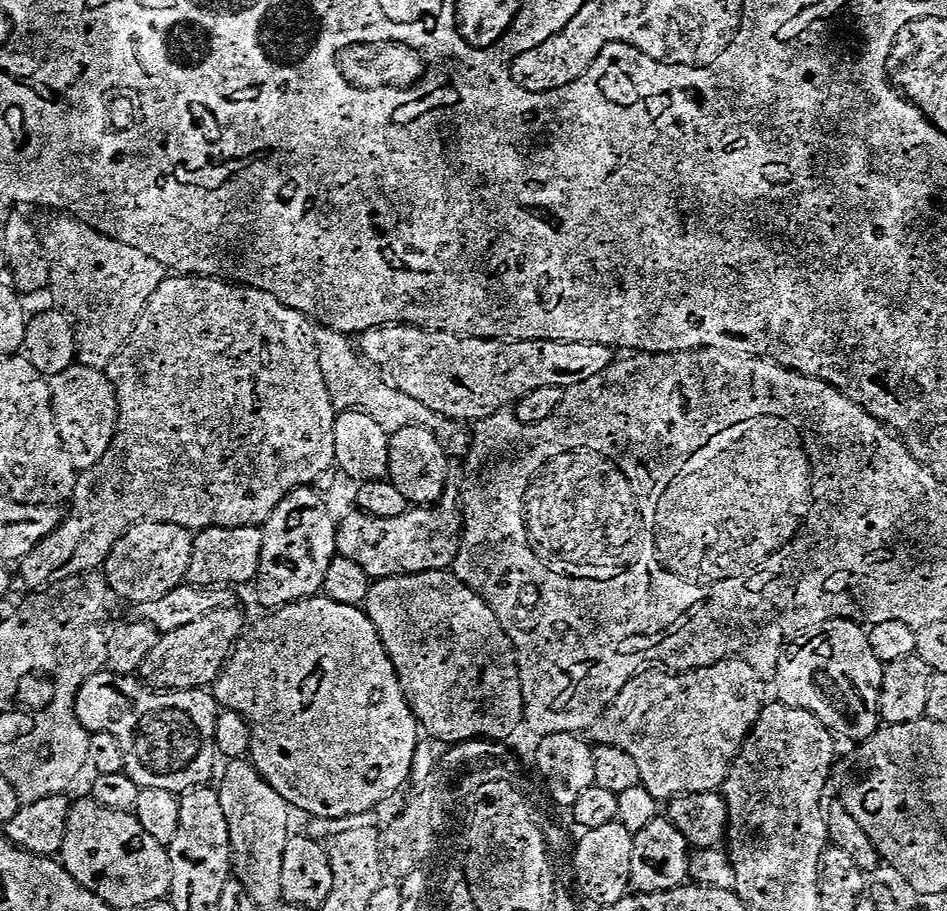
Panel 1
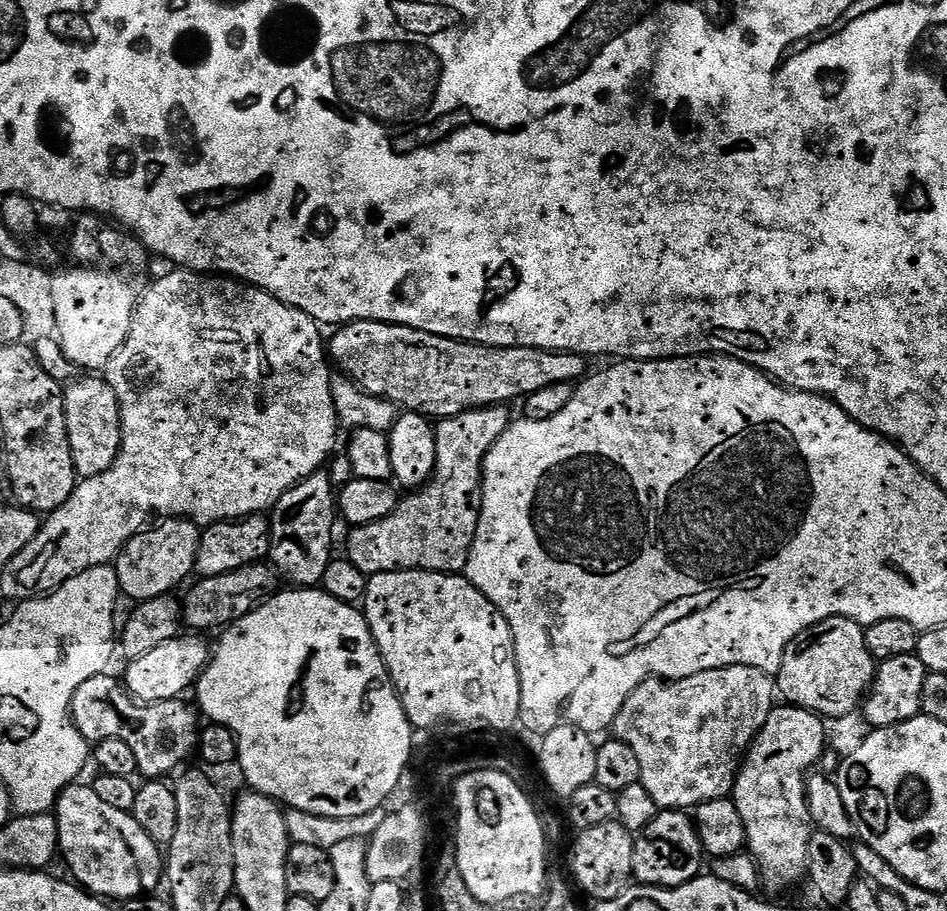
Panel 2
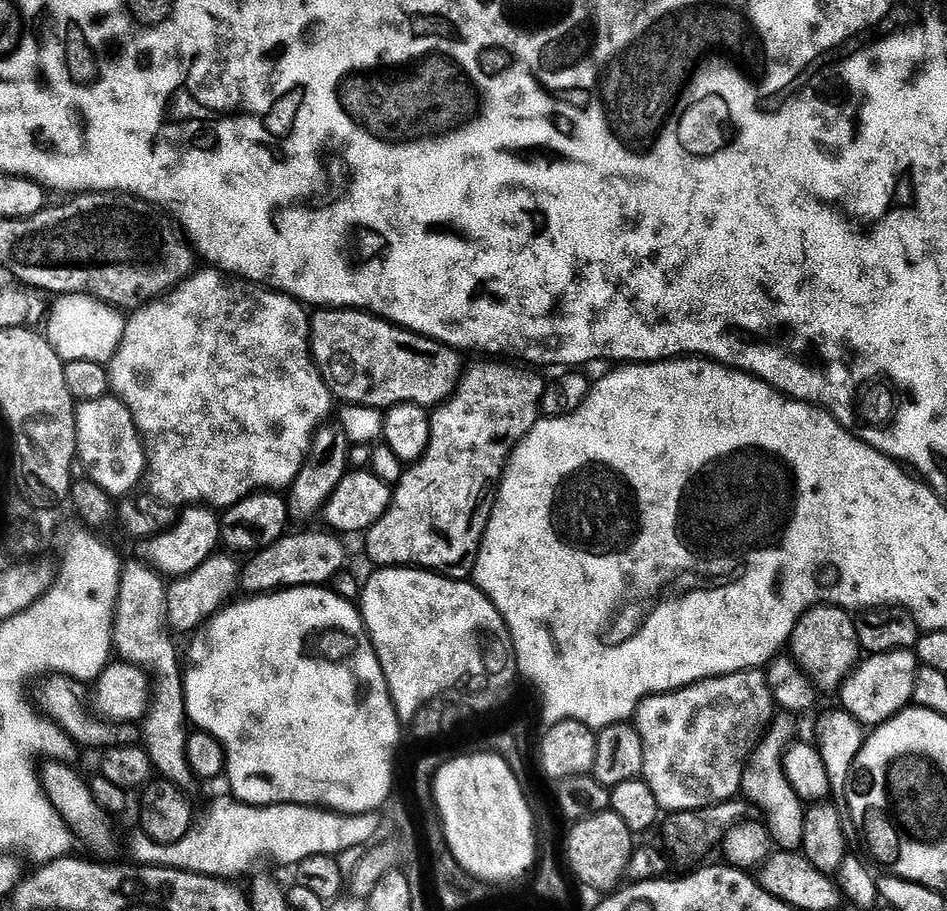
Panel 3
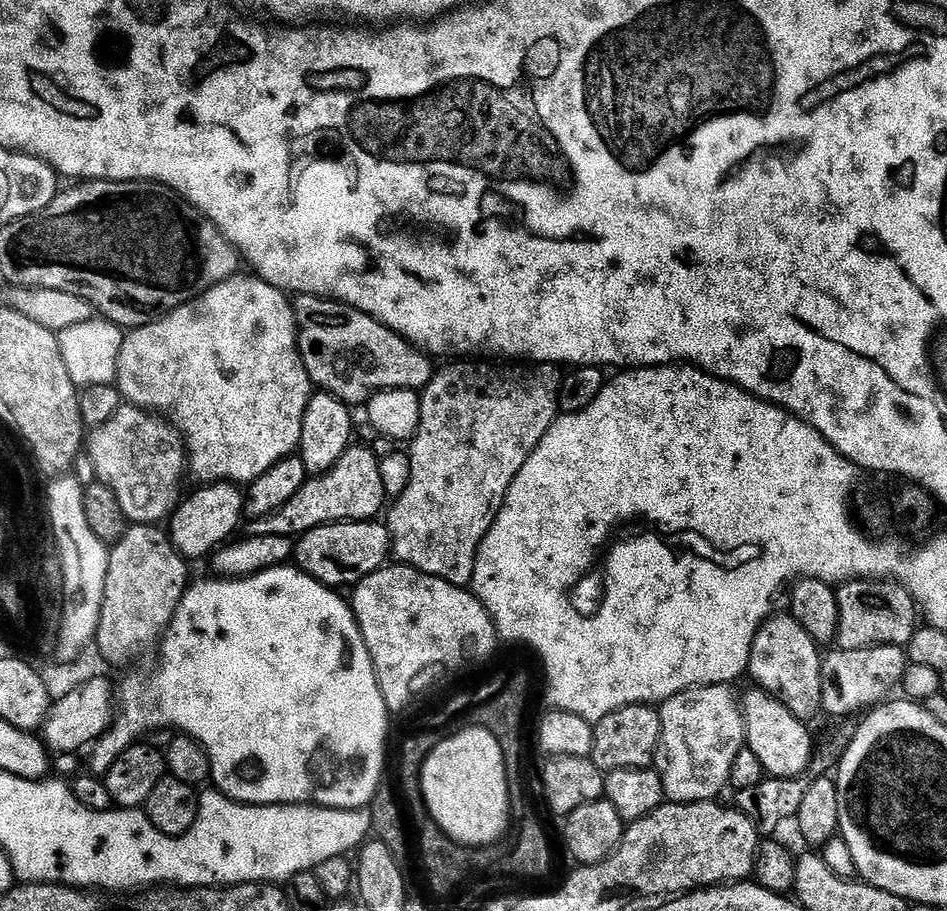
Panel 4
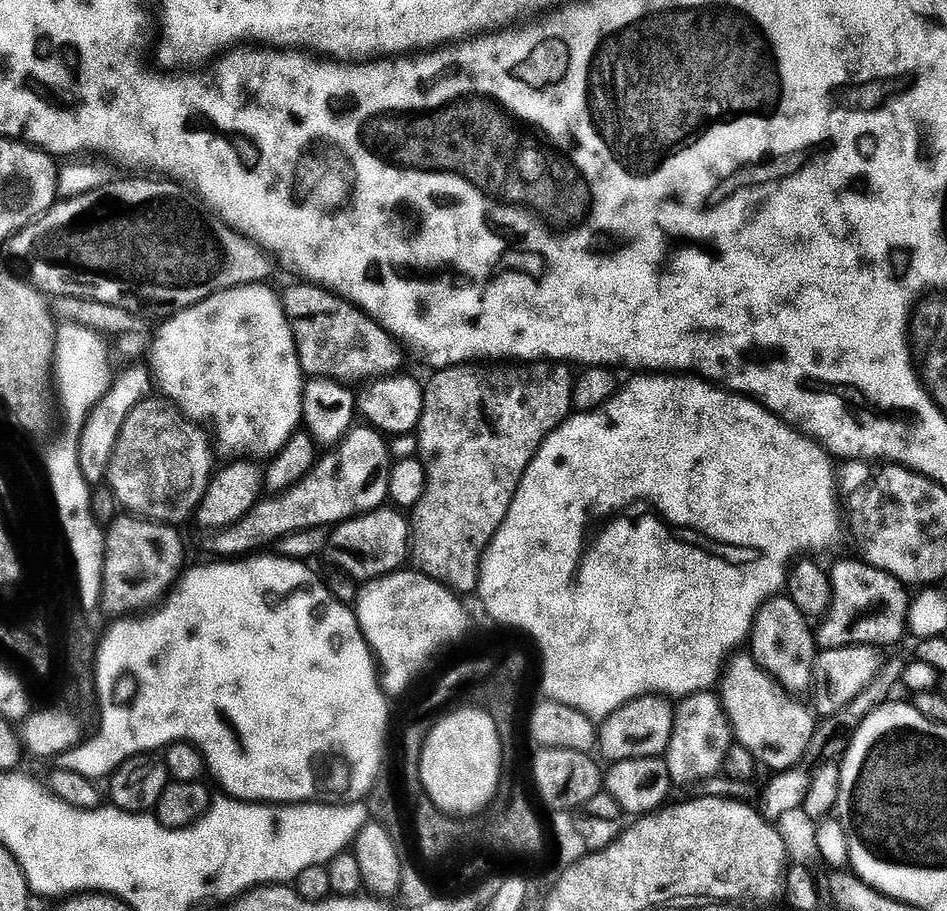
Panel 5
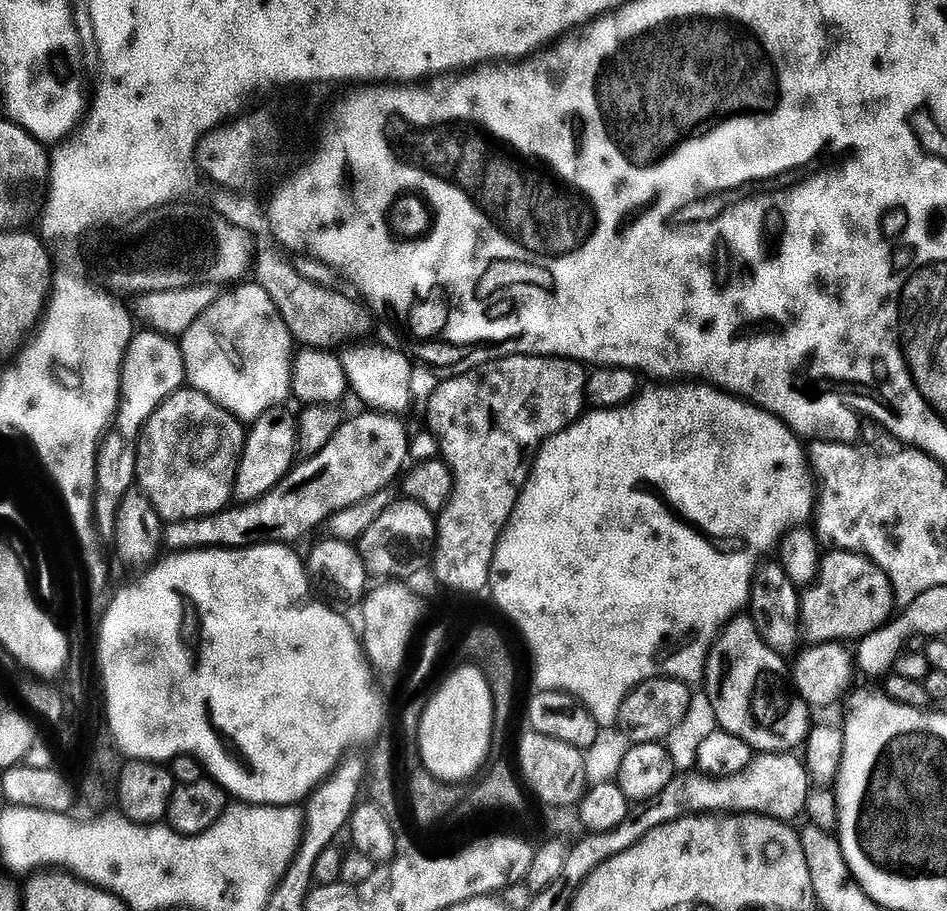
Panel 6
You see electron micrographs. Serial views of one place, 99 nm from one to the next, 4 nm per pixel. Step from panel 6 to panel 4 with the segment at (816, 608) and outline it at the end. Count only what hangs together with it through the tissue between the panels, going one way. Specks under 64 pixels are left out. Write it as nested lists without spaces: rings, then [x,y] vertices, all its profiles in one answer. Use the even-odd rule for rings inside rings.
[[[849,580],[839,585],[838,630],[835,643],[846,650],[862,650],[878,646],[904,648],[914,638],[918,627],[918,605],[911,594],[895,580]]]

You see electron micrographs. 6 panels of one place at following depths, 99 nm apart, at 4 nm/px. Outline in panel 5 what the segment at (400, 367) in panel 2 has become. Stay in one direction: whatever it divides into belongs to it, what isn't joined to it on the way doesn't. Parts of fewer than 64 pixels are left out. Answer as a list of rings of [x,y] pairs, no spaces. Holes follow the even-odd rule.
[[[311,282],[292,284],[282,292],[280,301],[286,318],[292,324],[300,367],[308,374],[327,374],[341,382],[379,378],[397,371],[404,356],[397,337],[377,320],[326,288]]]

